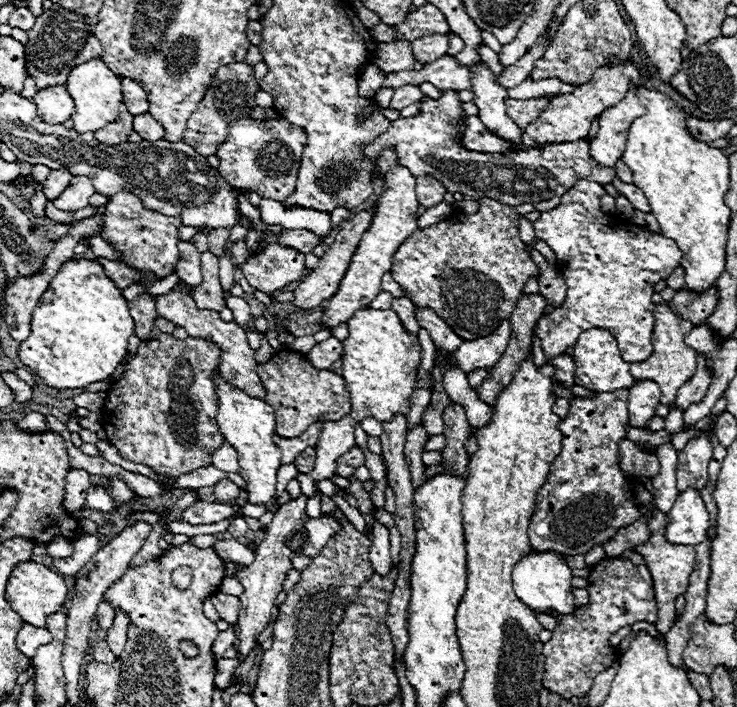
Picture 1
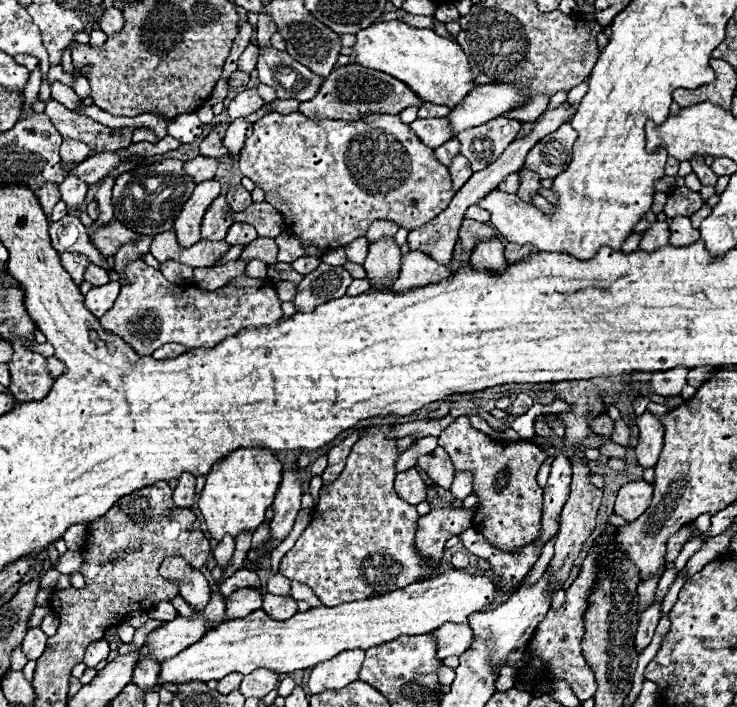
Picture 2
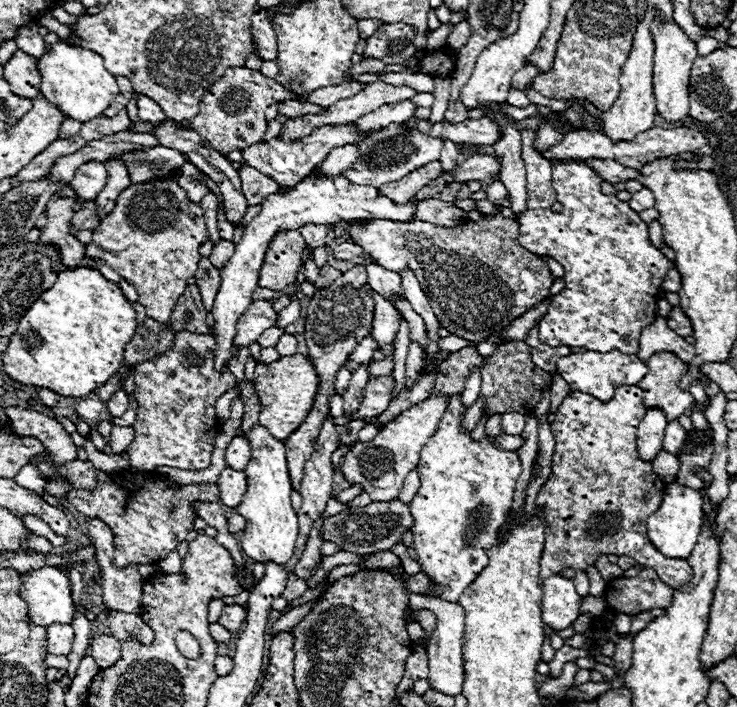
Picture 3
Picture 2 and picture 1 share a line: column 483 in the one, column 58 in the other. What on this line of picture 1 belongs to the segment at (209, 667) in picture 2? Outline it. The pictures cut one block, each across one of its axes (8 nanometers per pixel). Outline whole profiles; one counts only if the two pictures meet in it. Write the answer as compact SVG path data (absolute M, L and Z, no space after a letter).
M20 562L20 566L12 570L12 578L6 586L6 598L12 610L16 610L26 624L38 628L46 628L46 618L64 606L66 596L68 596L68 588L64 580L44 564L36 564L36 562Z

